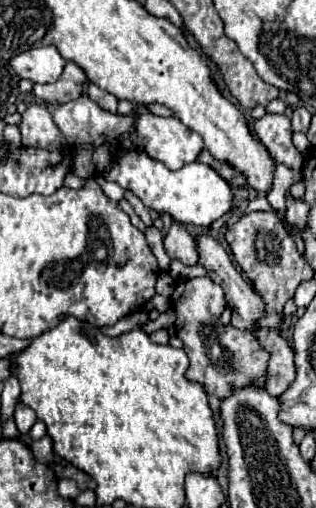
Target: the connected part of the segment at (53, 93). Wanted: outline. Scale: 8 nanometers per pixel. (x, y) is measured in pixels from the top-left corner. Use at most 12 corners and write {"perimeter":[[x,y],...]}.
{"perimeter":[[67,63],[61,79],[35,85],[37,101],[61,105],[83,93],[85,71]]}

